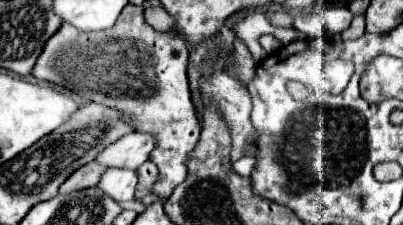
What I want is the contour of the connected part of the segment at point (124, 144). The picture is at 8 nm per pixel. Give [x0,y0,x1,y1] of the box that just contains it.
[95,132,155,168]

